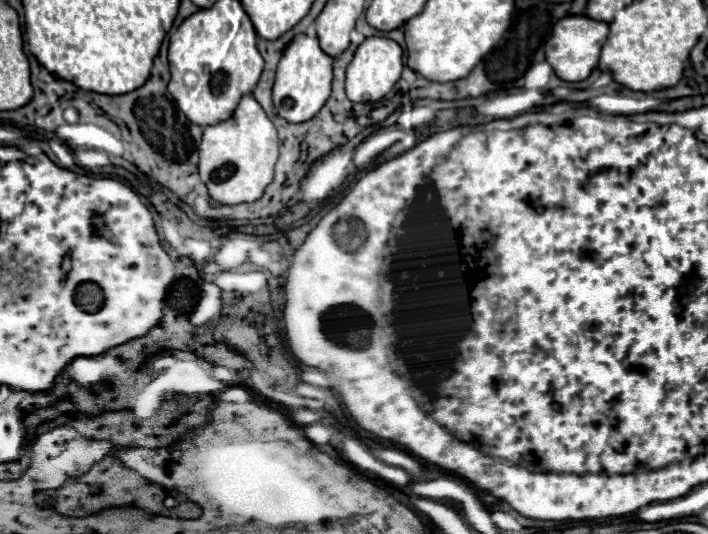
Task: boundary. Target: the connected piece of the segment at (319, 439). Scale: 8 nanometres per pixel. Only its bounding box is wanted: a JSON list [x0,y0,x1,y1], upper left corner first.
[304,423,332,445]

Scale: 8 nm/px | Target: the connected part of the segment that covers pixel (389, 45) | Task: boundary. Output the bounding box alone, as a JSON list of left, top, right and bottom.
[346,37,402,101]

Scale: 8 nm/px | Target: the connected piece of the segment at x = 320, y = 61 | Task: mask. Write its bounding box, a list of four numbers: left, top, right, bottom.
[274,35,332,123]

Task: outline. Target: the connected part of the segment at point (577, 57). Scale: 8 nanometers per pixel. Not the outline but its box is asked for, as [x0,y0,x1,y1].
[546,15,608,81]

